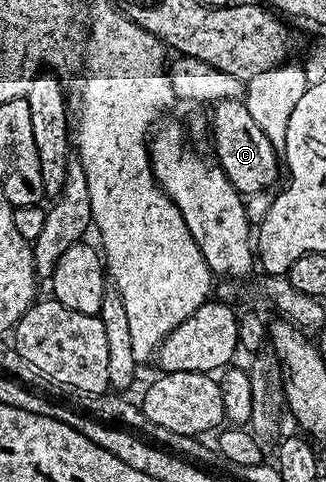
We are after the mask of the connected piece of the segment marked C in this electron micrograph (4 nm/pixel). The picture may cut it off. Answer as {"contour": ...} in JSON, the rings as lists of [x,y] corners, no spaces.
{"contour":[[[244,100],[240,101],[219,101],[212,106],[213,121],[211,117],[211,137],[213,133],[213,149],[217,152],[215,158],[216,164],[227,175],[227,179],[237,188],[237,192],[242,195],[251,193],[263,193],[272,190],[273,184],[277,181],[277,157],[279,161],[279,151],[267,139],[267,135],[263,135],[263,131],[259,128],[259,123],[255,123],[255,119],[251,119],[251,115],[247,111]]]}

